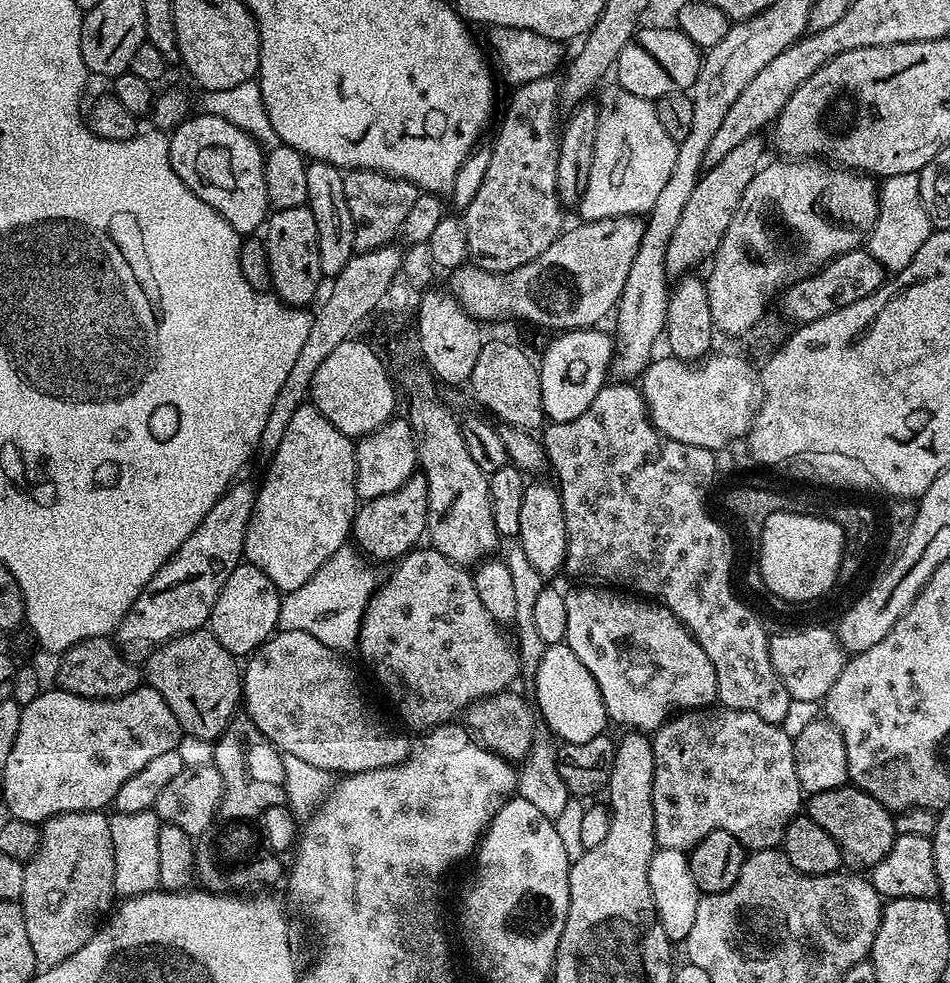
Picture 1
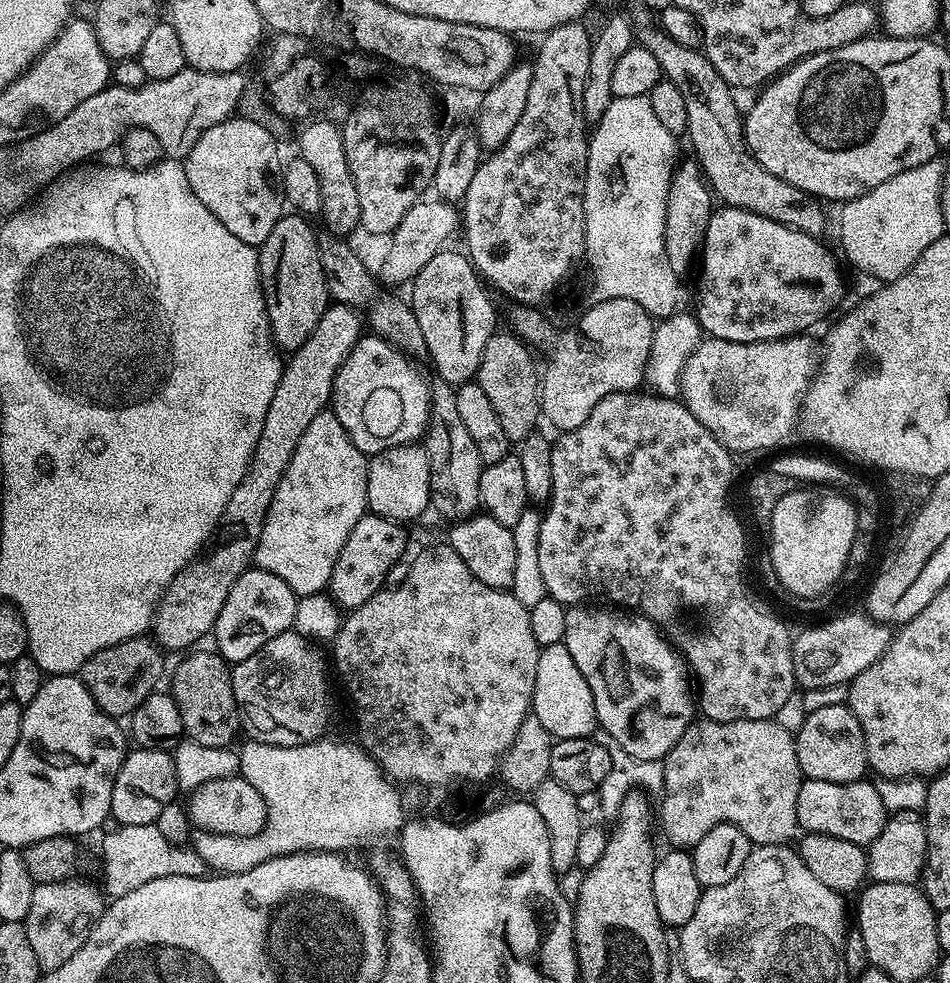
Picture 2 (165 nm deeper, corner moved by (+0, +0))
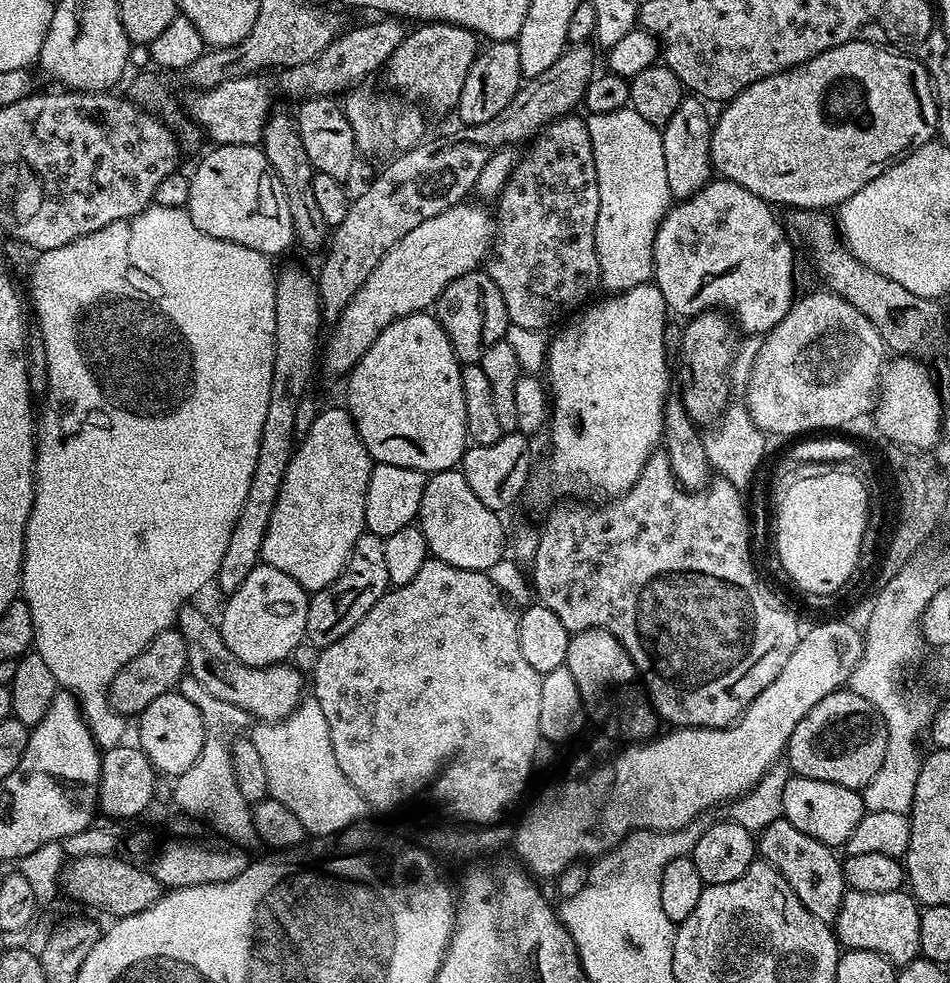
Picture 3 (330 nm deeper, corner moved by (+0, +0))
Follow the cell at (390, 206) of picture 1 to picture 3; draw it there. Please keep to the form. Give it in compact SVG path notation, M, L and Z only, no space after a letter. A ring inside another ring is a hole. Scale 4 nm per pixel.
M424 22L413 28L416 29L405 35L402 46L390 54L386 65L388 84L400 92L409 92L413 101L421 100L416 102L429 104L436 112L451 113L460 101L466 74L470 74L477 58L478 37L469 28L457 24Z

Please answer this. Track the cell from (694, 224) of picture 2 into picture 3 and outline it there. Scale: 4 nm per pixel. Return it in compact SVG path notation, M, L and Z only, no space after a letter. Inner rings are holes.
M695 94L685 95L682 102L678 102L678 110L670 117L670 122L662 125L660 137L662 138L662 155L666 157L666 182L670 186L672 200L679 202L698 194L713 179L714 169L710 158L710 138L712 137L713 117L708 117L709 105Z

